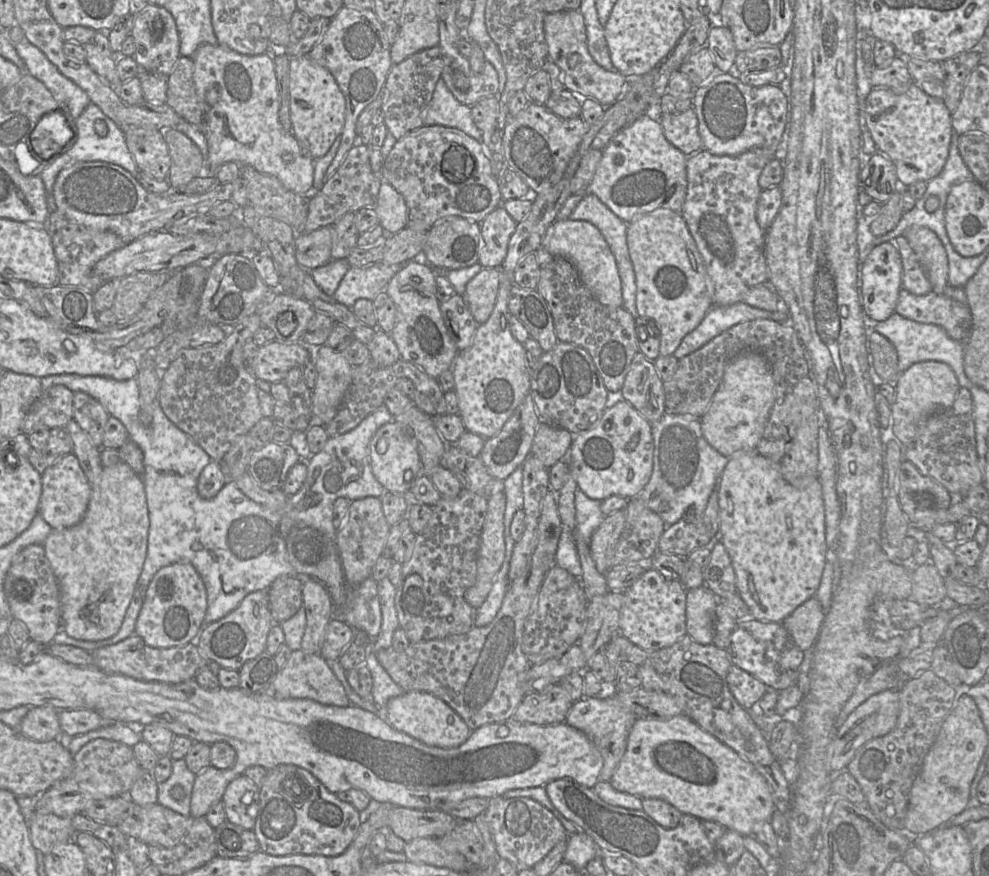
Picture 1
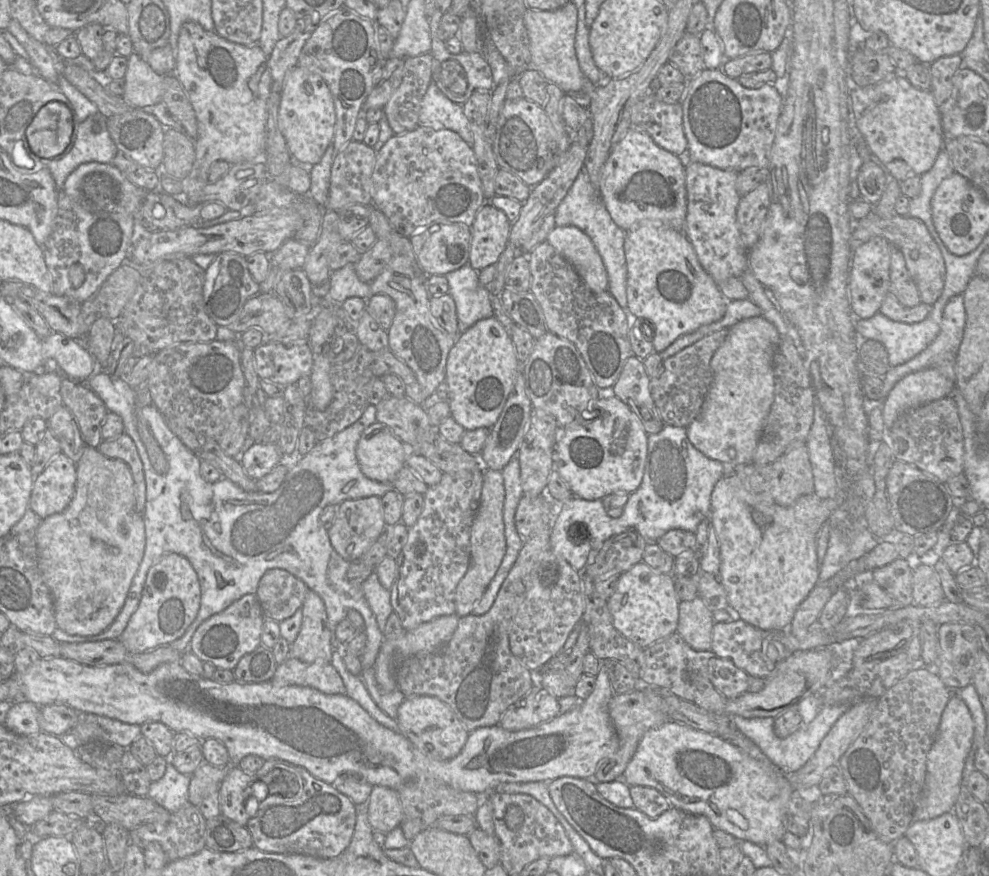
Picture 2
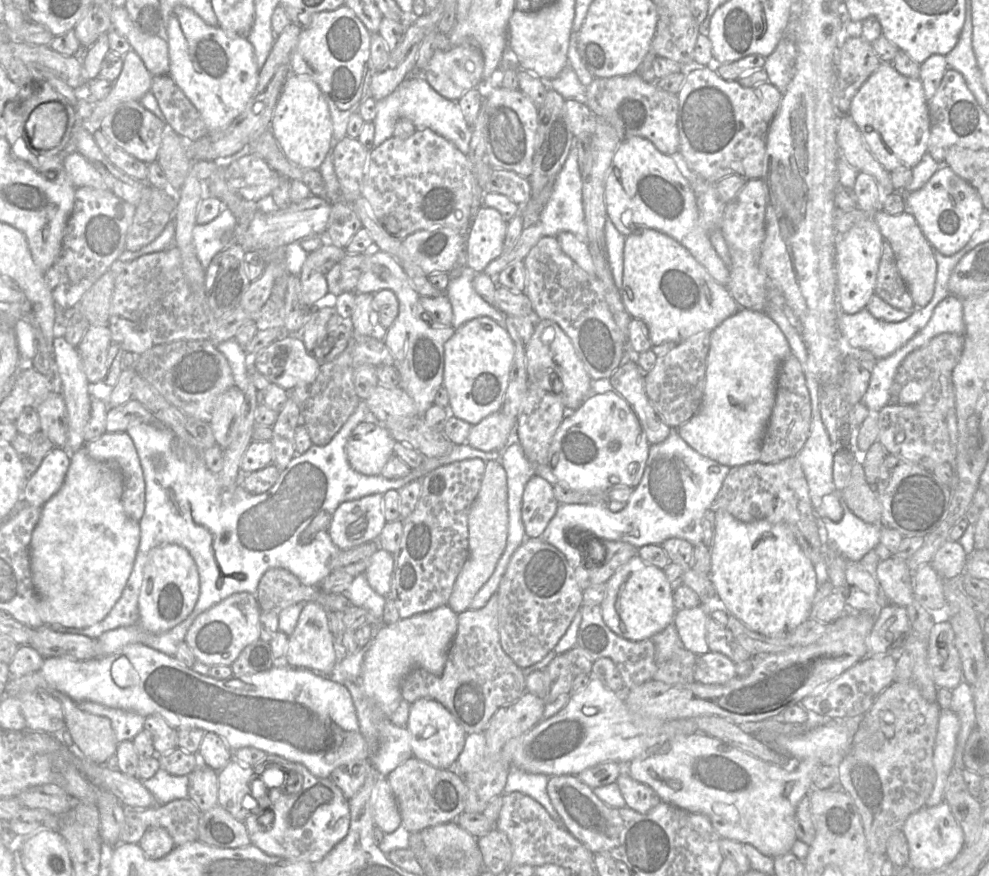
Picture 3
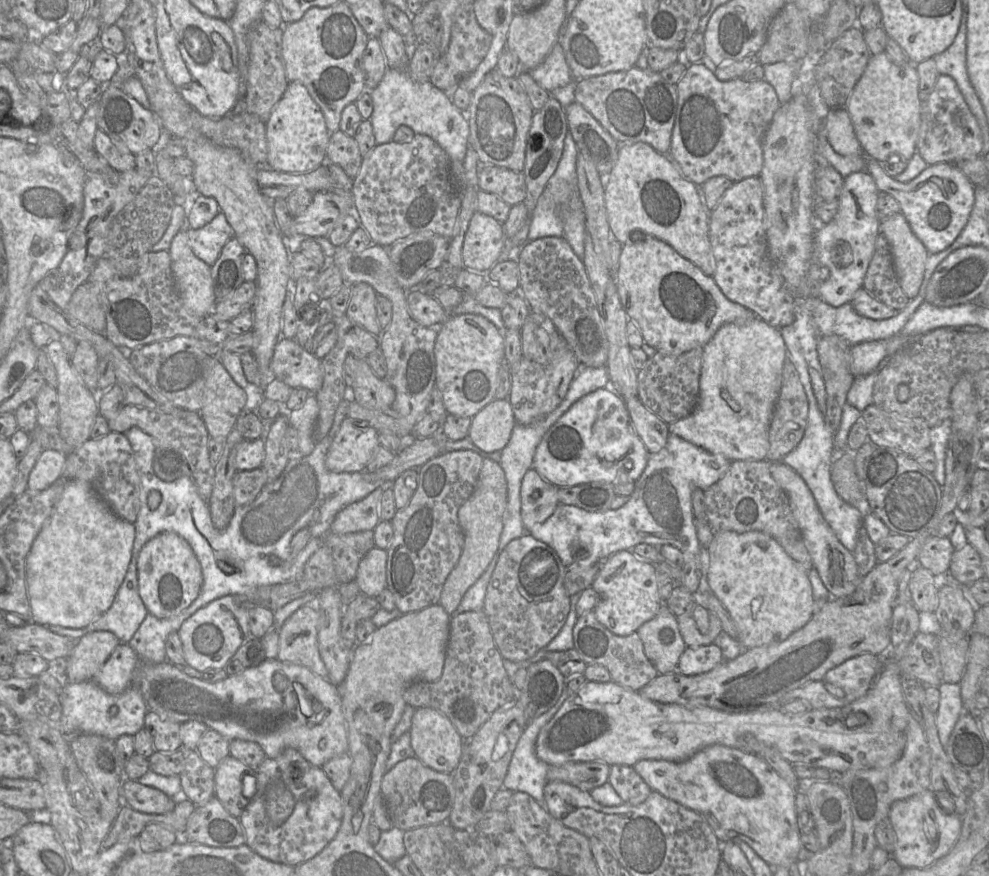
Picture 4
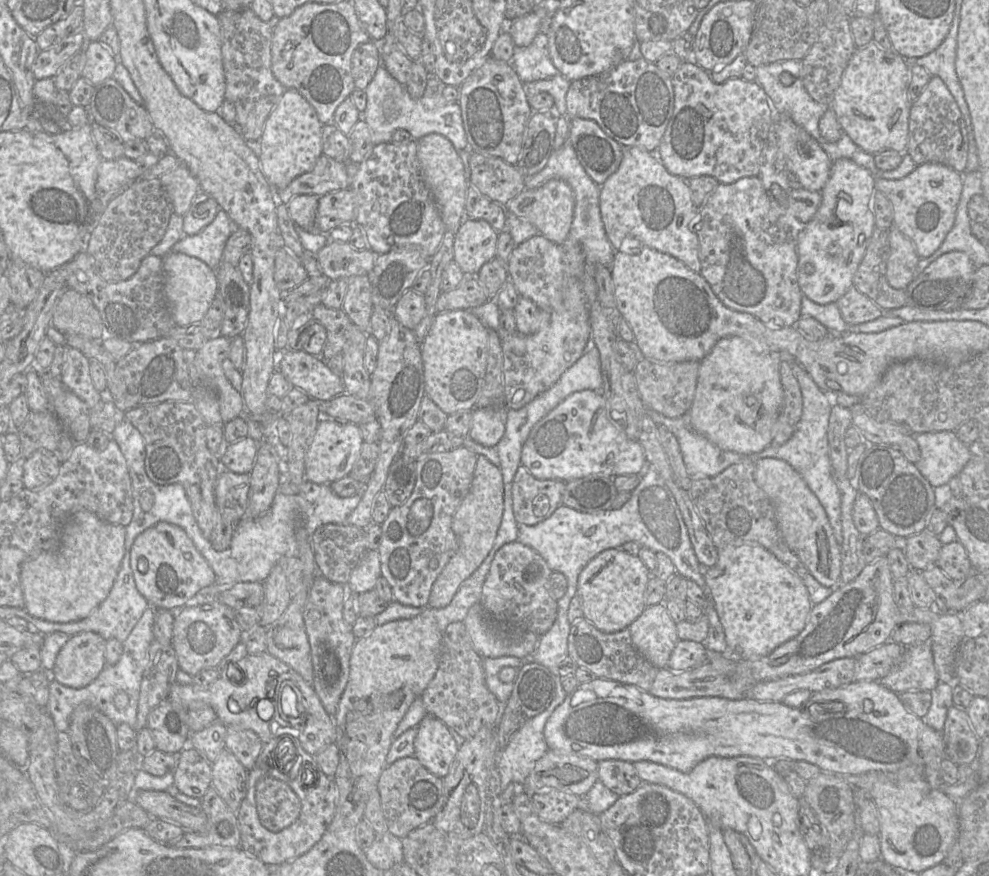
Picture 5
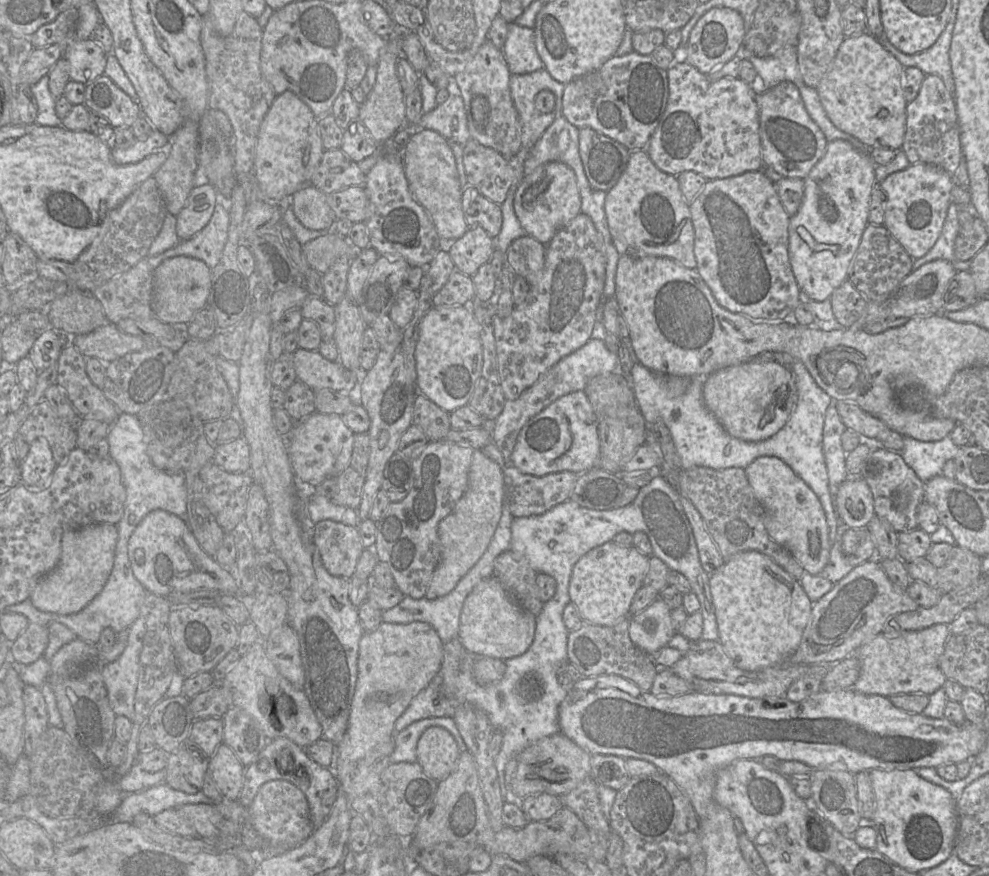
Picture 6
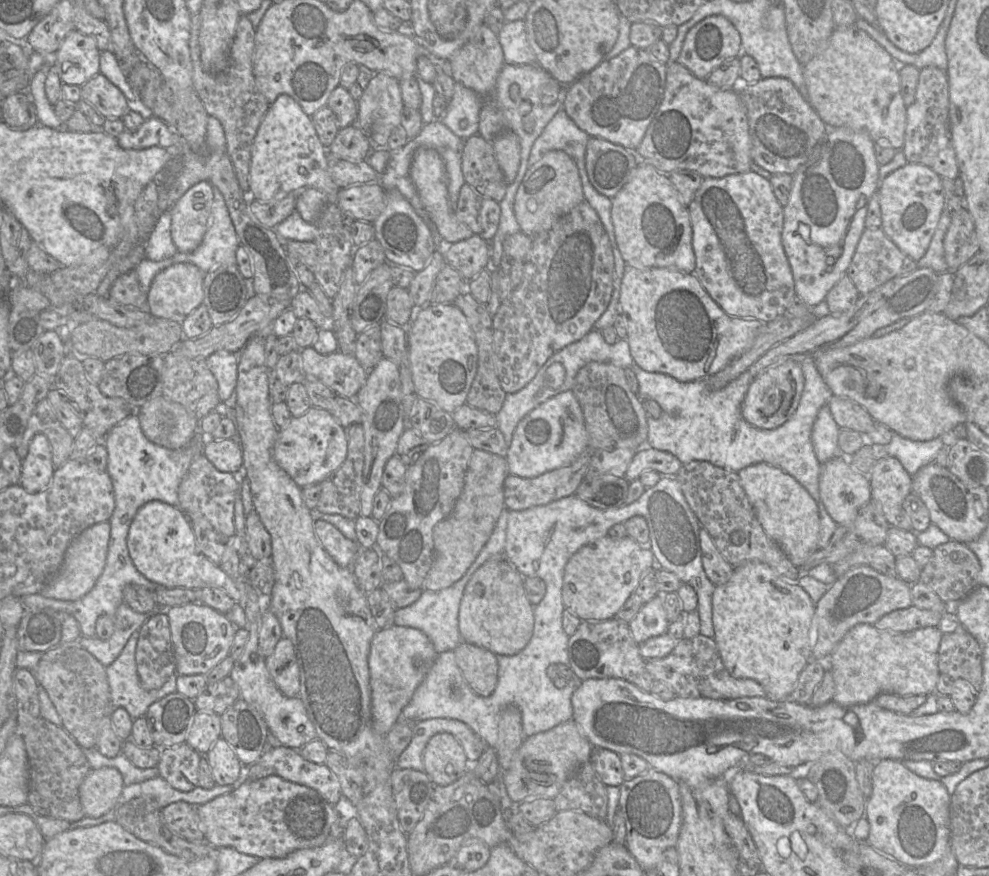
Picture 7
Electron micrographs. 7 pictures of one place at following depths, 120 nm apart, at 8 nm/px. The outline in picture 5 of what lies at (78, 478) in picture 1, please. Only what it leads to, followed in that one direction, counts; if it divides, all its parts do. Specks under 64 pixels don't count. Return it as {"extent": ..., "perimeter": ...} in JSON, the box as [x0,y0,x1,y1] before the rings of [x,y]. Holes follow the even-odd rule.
{"extent":[24,448,60,491],"perimeter":[[[43,448],[38,449],[24,464],[24,487],[31,491],[45,488],[57,477],[60,465],[52,452]]]}

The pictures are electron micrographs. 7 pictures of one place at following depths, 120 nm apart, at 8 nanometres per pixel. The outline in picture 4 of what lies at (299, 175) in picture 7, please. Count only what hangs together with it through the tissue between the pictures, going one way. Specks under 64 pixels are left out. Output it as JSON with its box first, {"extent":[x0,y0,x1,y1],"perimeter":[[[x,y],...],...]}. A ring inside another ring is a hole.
{"extent":[266,82,330,173],"perimeter":[[[290,82],[266,123],[267,166],[274,171],[307,173],[327,162],[330,132],[324,115],[300,82]]]}

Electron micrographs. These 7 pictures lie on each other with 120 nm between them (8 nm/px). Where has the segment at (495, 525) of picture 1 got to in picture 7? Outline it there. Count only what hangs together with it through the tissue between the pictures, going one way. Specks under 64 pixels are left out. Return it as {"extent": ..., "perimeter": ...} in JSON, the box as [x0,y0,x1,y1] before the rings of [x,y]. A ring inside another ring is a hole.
{"extent":[423,449,508,591],"perimeter":[[[474,449],[467,467],[462,493],[448,517],[433,528],[434,560],[423,590],[438,591],[463,577],[490,538],[504,509],[504,480],[508,475],[506,457]]]}

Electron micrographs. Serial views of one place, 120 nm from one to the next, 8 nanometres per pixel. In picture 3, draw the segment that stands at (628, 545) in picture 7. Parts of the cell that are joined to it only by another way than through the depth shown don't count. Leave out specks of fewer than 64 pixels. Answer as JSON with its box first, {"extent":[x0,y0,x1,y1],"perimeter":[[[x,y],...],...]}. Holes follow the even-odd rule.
{"extent":[601,555,674,641],"perimeter":[[[638,555],[618,568],[606,582],[606,587],[606,597],[601,603],[602,617],[616,635],[631,641],[651,639],[674,621],[674,591],[665,573],[645,563]]]}

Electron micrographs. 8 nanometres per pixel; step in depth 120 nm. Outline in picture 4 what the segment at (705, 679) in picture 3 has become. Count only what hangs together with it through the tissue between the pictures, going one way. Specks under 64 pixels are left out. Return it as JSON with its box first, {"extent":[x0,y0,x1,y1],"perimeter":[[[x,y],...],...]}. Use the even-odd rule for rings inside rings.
{"extent":[675,644,723,676],"perimeter":[[[715,644],[696,648],[686,647],[675,672],[685,676],[699,675],[713,670],[723,661],[722,652]]]}

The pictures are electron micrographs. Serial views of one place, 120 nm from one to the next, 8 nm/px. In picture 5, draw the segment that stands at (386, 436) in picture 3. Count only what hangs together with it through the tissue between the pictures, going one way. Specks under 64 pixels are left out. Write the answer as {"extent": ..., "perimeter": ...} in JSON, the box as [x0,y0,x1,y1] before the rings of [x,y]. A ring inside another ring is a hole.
{"extent":[305,419,363,484],"perimeter":[[[321,419],[305,456],[305,479],[316,484],[330,484],[347,476],[359,458],[363,442],[359,425],[345,419]]]}

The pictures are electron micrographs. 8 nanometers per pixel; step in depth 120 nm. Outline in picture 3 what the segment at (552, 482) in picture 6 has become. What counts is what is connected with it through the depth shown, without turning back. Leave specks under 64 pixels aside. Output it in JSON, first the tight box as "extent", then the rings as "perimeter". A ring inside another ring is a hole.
{"extent":[521,474,559,538],"perimeter":[[[534,474],[526,484],[522,498],[521,517],[527,538],[541,537],[559,504],[553,485]]]}

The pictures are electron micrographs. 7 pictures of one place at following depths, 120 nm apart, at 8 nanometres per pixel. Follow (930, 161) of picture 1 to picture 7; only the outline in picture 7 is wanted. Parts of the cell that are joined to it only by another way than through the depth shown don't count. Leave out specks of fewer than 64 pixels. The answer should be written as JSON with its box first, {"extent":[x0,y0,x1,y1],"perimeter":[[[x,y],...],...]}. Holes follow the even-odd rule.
{"extent":[803,26,906,150],"perimeter":[[[856,26],[836,27],[827,46],[803,66],[809,103],[827,127],[866,131],[882,147],[902,150],[905,142],[906,110],[900,91],[899,64],[870,35]]]}

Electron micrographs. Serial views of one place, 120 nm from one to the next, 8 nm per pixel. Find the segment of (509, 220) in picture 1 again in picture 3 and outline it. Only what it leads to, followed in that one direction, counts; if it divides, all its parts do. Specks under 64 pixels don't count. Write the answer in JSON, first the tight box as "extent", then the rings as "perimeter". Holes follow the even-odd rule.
{"extent":[466,206,507,273],"perimeter":[[[482,206],[473,219],[466,237],[467,265],[477,273],[484,272],[488,264],[503,252],[507,224],[494,208]]]}

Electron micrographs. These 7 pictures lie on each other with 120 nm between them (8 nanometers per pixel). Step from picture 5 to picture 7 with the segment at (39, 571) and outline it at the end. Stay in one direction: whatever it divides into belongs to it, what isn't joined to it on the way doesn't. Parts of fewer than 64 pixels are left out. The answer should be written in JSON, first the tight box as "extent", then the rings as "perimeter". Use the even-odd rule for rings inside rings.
{"extent":[40,521,111,601],"perimeter":[[[108,521],[96,523],[80,532],[69,544],[63,563],[40,594],[46,598],[76,601],[86,595],[102,574],[107,557],[111,526]]]}

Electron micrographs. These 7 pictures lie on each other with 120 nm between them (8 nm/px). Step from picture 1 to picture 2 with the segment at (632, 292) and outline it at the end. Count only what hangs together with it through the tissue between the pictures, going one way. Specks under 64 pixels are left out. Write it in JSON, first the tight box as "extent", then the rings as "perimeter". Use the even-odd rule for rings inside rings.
{"extent":[554,169,636,325],"perimeter":[[[583,169],[576,177],[566,196],[556,208],[554,216],[555,225],[557,227],[575,226],[591,239],[607,272],[608,291],[625,312],[630,325],[630,321],[635,320],[636,317],[630,312],[627,305],[627,266],[624,253],[626,231],[618,227],[611,218],[603,199],[598,190],[591,184],[585,169]]]}

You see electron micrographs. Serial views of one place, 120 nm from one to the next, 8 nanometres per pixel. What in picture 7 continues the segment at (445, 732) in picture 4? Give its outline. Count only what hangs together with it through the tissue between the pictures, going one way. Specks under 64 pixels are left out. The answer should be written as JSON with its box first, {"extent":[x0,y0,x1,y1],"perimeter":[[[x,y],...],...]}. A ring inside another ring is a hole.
{"extent":[423,733,469,786],"perimeter":[[[437,733],[423,752],[424,771],[436,786],[446,786],[459,779],[469,768],[460,742],[450,733]]]}

